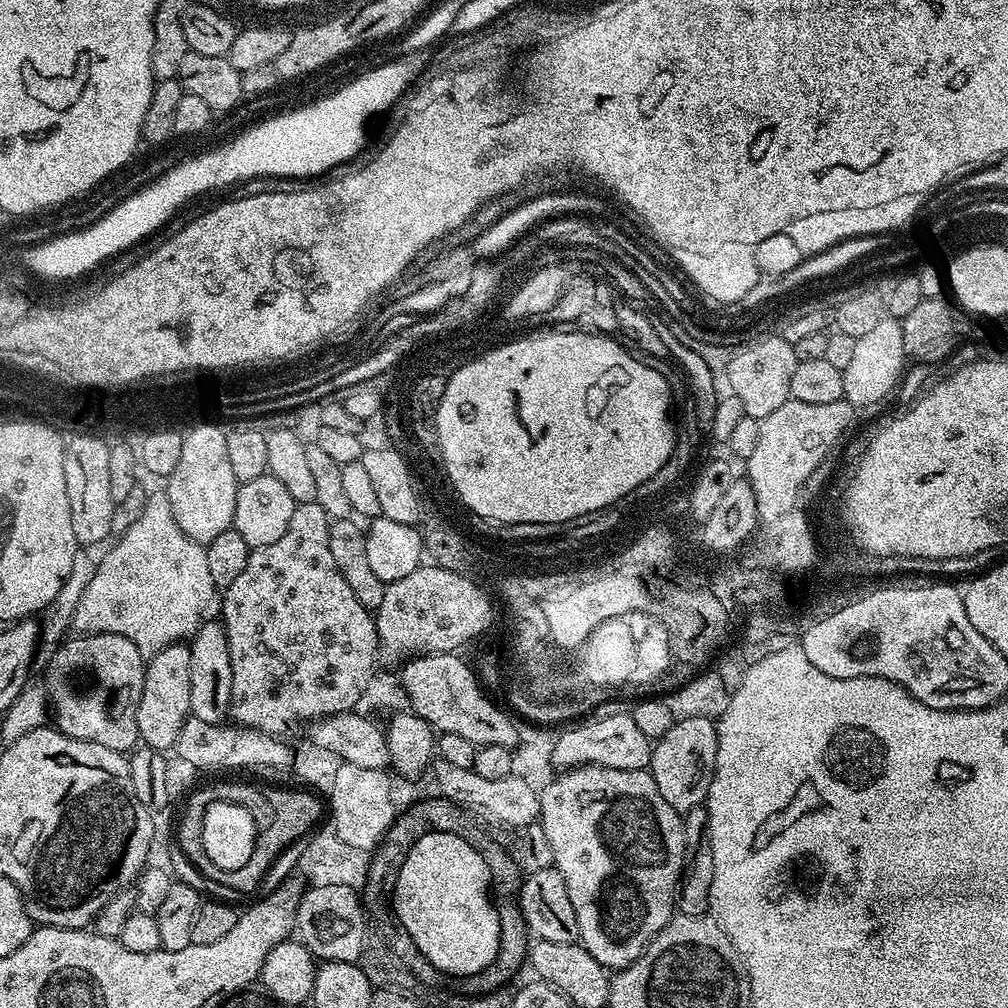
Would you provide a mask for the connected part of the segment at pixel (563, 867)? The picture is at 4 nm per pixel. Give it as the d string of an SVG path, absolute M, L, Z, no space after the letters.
M586 764L583 768L569 768L561 771L557 780L549 782L540 792L540 818L538 823L546 830L550 842L552 863L566 882L566 894L570 894L570 906L574 906L574 918L578 918L579 943L605 970L629 968L647 948L649 942L668 925L677 911L676 893L680 886L680 871L684 869L684 821L681 813L672 809L670 802L658 794L654 778L648 770L614 770Z

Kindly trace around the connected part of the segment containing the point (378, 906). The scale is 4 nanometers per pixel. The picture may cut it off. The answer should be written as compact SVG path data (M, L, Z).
M433 794L430 798L424 798L412 805L405 811L397 813L396 819L387 830L383 839L371 851L367 880L362 889L362 903L367 916L367 927L369 928L373 941L384 948L384 956L392 956L408 976L412 976L412 985L417 995L435 991L438 984L438 973L430 961L418 950L417 944L409 937L409 932L400 924L396 917L393 894L396 891L398 874L406 860L406 854L413 848L412 840L418 840L430 832L454 832L468 839L474 847L488 848L488 856L485 861L489 868L496 868L496 875L490 878L490 890L495 900L496 913L499 914L499 944L498 954L494 962L486 969L476 975L465 977L460 984L461 991L469 994L480 995L492 993L498 988L507 987L510 981L527 963L532 936L528 931L528 923L522 914L519 894L523 884L524 873L521 865L514 861L511 851L504 847L490 835L482 832L476 823L469 818L469 813L453 802L439 794Z

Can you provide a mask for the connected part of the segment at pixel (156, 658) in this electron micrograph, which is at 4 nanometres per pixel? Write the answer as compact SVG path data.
M187 643L172 644L154 654L144 669L142 698L138 702L138 730L141 741L157 750L175 749L176 739L192 711L190 706L190 658L192 649Z

